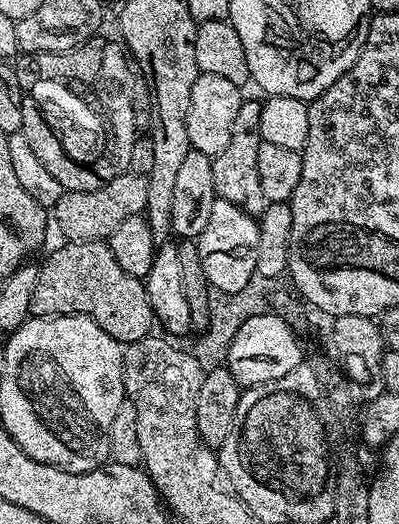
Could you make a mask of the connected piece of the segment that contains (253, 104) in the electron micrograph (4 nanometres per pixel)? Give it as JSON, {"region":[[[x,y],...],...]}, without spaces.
{"region":[[[244,99],[243,105],[237,110],[237,118],[233,118],[233,130],[229,134],[229,143],[221,154],[213,157],[211,165],[213,166],[213,186],[215,187],[216,197],[225,202],[233,202],[241,210],[245,210],[258,218],[258,216],[267,209],[268,203],[265,194],[261,191],[261,178],[257,175],[257,150],[263,143],[261,138],[261,103],[258,99]]]}

